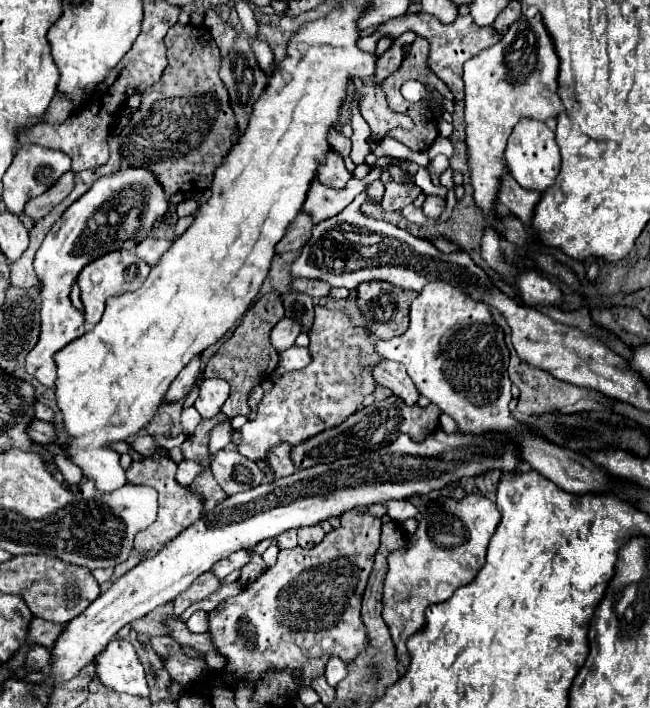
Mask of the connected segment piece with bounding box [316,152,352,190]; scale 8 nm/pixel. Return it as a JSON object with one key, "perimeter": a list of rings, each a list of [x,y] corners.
{"perimeter":[[[328,152],[326,164],[324,164],[324,166],[320,166],[320,170],[318,170],[318,176],[316,176],[316,178],[318,178],[324,186],[340,190],[340,188],[344,188],[344,186],[346,186],[346,182],[352,178],[352,174],[346,170],[344,160],[342,160],[338,154]]]}

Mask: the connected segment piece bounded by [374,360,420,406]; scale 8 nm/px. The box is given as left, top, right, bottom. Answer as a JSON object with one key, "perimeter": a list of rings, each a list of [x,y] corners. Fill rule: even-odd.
{"perimeter":[[[384,360],[378,366],[374,366],[374,374],[376,374],[376,382],[380,386],[390,388],[398,398],[404,400],[406,406],[414,406],[420,398],[420,392],[416,390],[414,382],[408,378],[408,372],[392,360]]]}

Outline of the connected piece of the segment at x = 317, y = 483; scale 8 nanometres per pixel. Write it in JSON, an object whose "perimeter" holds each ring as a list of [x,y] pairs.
{"perimeter":[[[436,430],[426,440],[414,442],[408,434],[400,434],[392,444],[352,458],[338,458],[330,464],[318,464],[306,470],[296,470],[290,476],[278,478],[272,484],[260,484],[252,490],[234,494],[220,502],[212,512],[188,526],[182,534],[168,542],[156,556],[142,560],[120,580],[112,582],[78,618],[66,624],[64,632],[52,648],[52,660],[46,674],[52,678],[44,690],[54,690],[58,682],[66,682],[86,666],[92,658],[118,634],[118,630],[154,608],[174,600],[200,574],[212,570],[218,560],[232,552],[250,550],[262,540],[272,540],[282,532],[300,526],[314,526],[330,518],[340,518],[348,510],[366,510],[372,504],[386,500],[406,500],[426,496],[432,490],[456,486],[462,478],[476,478],[490,470],[512,472],[522,464],[518,442],[506,432],[484,434],[446,434]]]}

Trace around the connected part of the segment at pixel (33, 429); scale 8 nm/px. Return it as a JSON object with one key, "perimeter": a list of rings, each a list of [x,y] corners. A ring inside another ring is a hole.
{"perimeter":[[[34,420],[32,426],[28,428],[28,436],[36,442],[36,444],[52,444],[56,440],[56,430],[52,424],[42,422],[42,420]]]}

